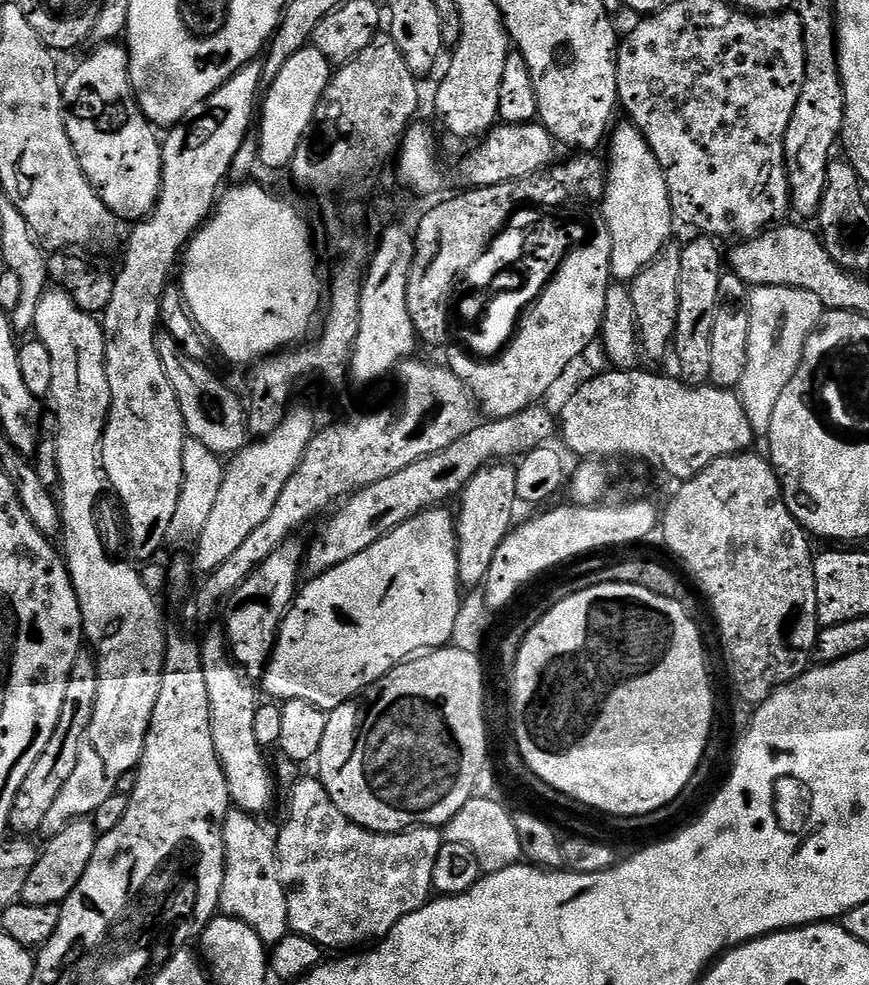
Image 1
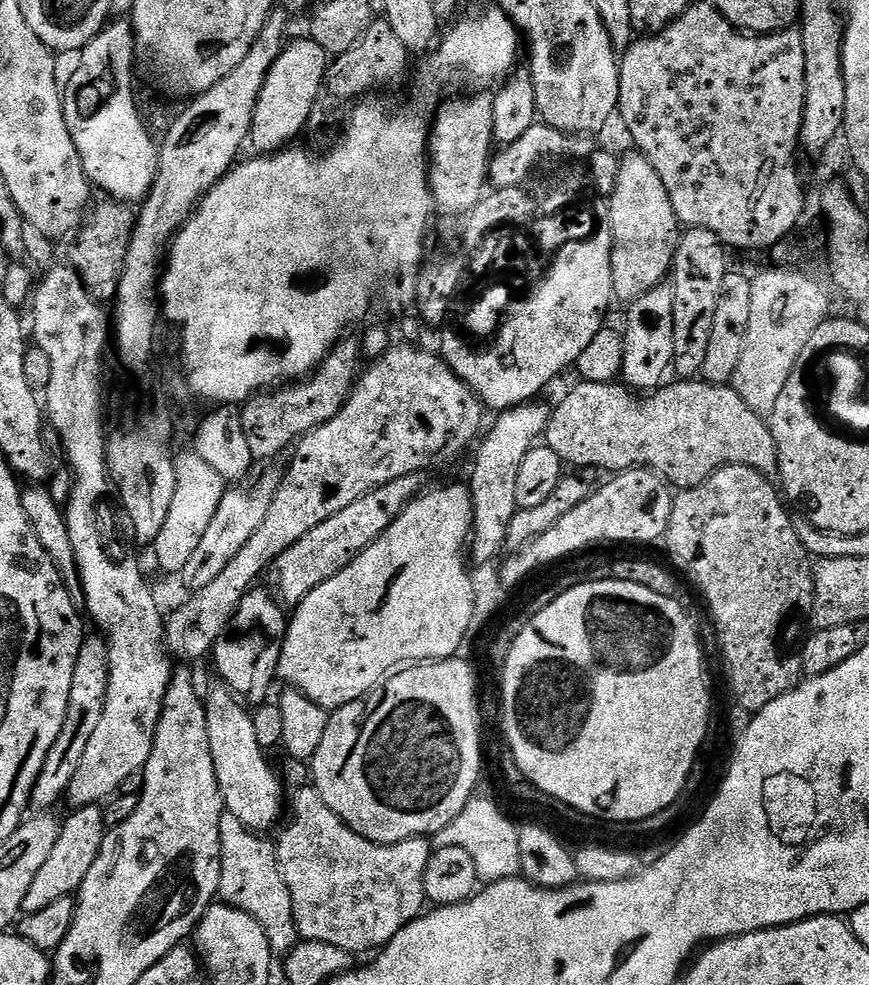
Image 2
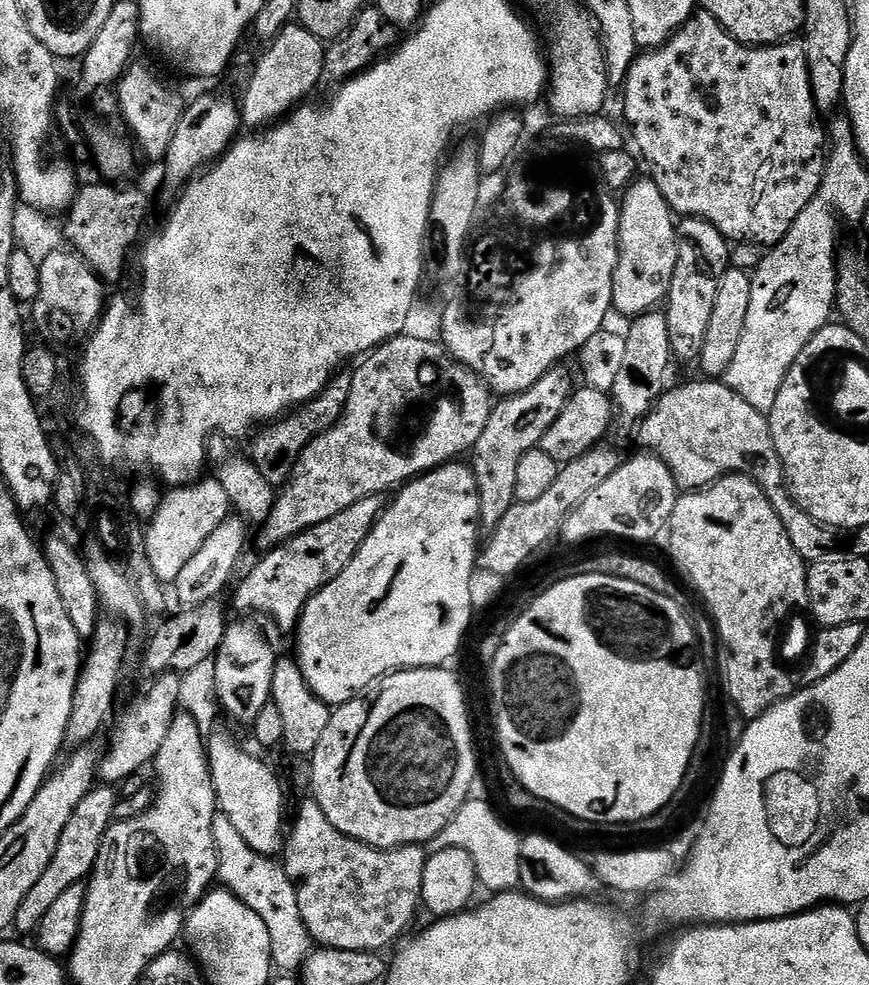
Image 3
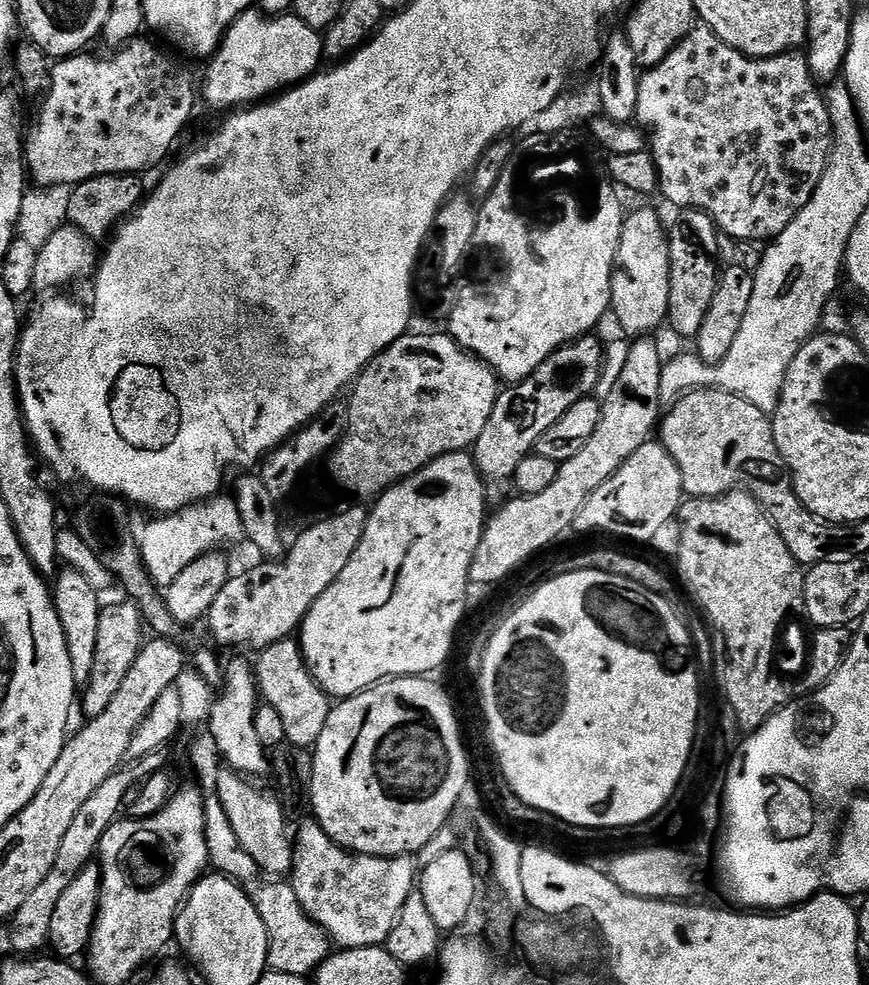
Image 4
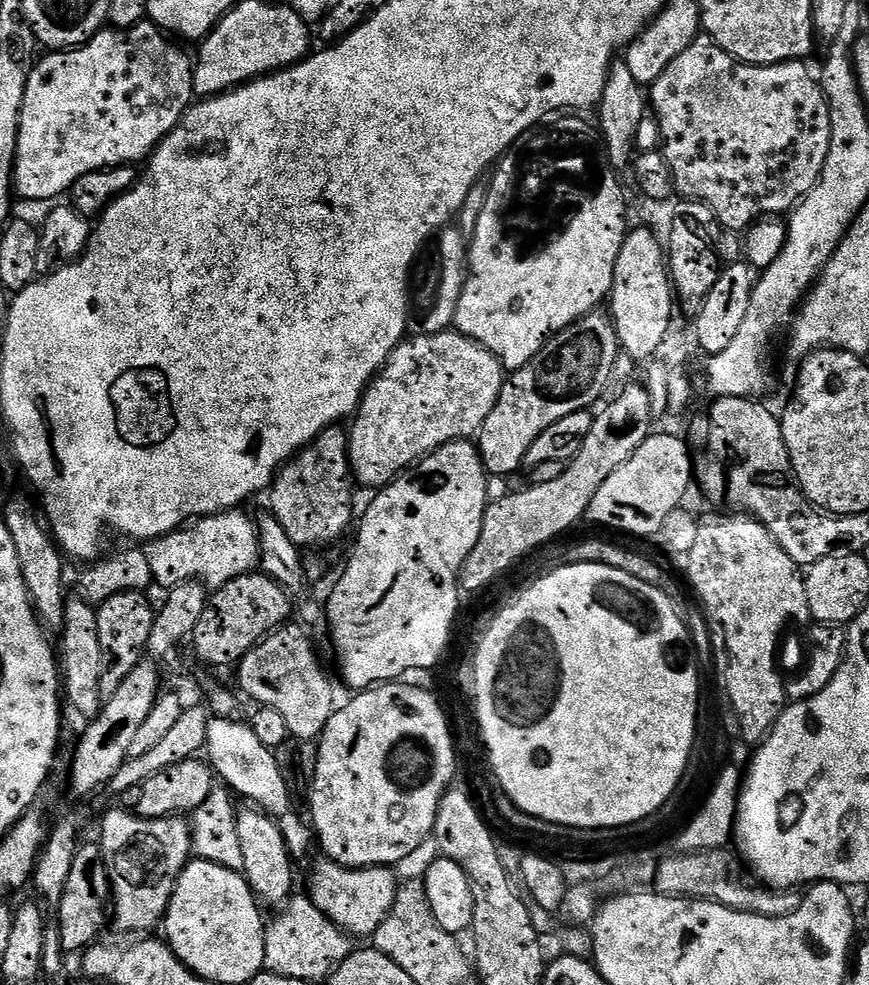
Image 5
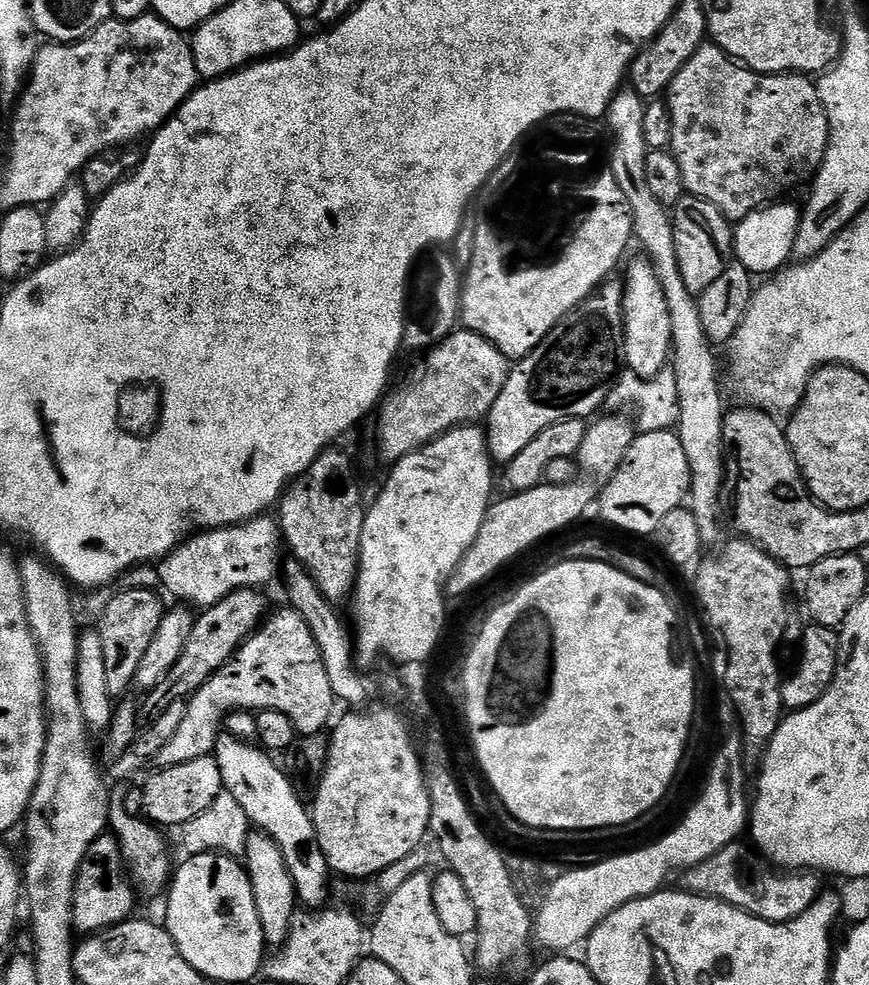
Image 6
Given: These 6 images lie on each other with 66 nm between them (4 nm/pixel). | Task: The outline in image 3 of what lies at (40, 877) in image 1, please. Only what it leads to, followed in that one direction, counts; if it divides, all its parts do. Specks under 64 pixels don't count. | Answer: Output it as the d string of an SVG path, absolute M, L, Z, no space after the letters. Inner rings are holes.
M96 786L74 806L74 814L66 821L66 830L62 830L62 838L58 838L58 850L54 850L54 858L50 858L50 866L38 882L34 882L30 894L22 898L22 906L18 906L18 914L14 925L15 931L35 933L36 927L42 922L55 902L70 886L84 884L91 877L92 868L100 853L104 835L108 833L114 820L114 806L118 799L117 789L112 786Z

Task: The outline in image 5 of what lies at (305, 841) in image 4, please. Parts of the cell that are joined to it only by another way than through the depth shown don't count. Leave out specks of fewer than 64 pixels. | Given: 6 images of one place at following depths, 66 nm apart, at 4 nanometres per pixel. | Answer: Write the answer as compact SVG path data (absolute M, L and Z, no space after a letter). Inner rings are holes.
M320 858L320 861L312 868L308 876L308 888L306 894L334 923L339 926L341 932L349 937L366 936L372 938L375 932L384 923L395 904L395 896L398 887L398 877L391 867L387 868L347 868L338 862L327 858Z

